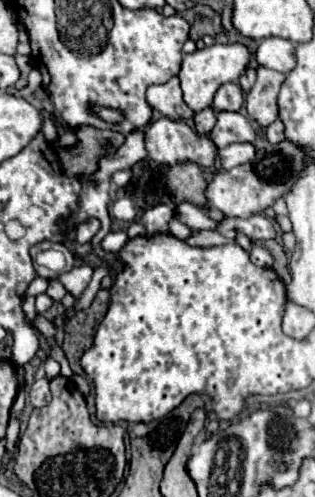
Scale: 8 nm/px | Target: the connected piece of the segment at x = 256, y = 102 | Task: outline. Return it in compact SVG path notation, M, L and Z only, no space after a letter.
M258 66L256 72L258 72L256 84L246 94L246 110L252 120L256 120L266 128L278 118L276 98L286 76L276 70L268 70L264 66Z

